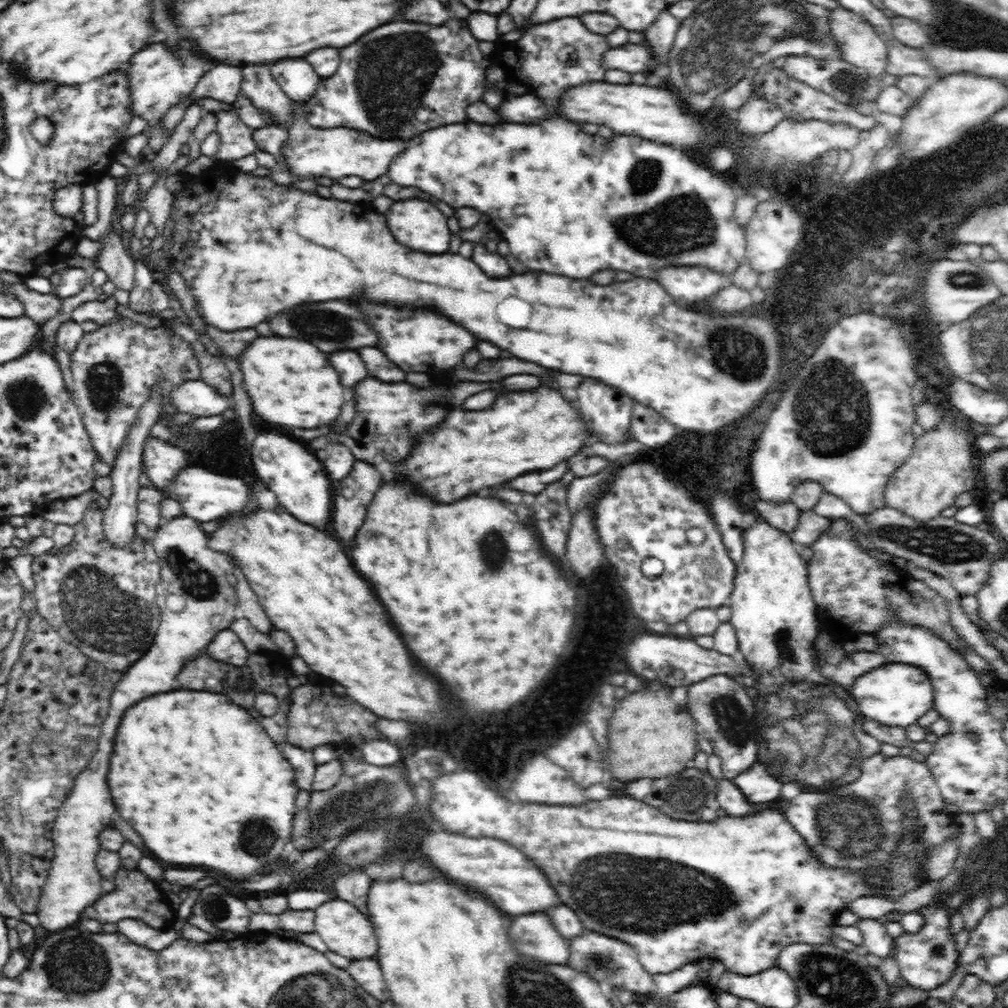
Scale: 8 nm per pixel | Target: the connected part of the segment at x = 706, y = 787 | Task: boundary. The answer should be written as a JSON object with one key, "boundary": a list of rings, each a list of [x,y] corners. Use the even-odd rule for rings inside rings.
{"boundary":[[[686,768],[684,771],[668,776],[668,778],[654,780],[652,782],[652,792],[644,798],[644,802],[658,808],[658,810],[662,810],[664,814],[668,814],[676,820],[710,822],[710,820],[718,818],[718,812],[722,812],[717,799],[718,781],[707,771]]]}

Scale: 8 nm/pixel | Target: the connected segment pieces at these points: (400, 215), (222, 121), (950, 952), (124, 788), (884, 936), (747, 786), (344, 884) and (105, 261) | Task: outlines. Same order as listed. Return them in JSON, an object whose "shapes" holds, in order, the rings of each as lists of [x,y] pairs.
{"shapes":[[[[400,200],[386,212],[388,228],[396,236],[397,242],[411,250],[423,252],[424,254],[446,254],[450,248],[450,237],[452,233],[448,229],[447,216],[440,214],[439,208],[434,208],[430,202],[422,200]]],[[[234,109],[214,112],[214,114],[217,116],[215,130],[221,136],[220,148],[211,156],[215,163],[224,163],[225,160],[235,161],[255,154],[257,146],[251,137],[253,130],[238,117]]],[[[928,906],[922,908],[920,914],[924,916],[922,930],[896,938],[898,948],[895,959],[900,964],[900,976],[906,978],[910,986],[929,991],[952,978],[954,970],[958,968],[959,953],[956,951],[954,934],[949,929],[951,914],[948,914],[948,910],[942,906]]],[[[176,690],[165,691],[166,694],[150,696],[138,706],[134,705],[130,712],[126,712],[126,718],[122,720],[122,730],[118,730],[118,740],[138,740],[138,742],[116,742],[114,744],[114,758],[110,758],[110,794],[114,798],[114,804],[120,812],[120,816],[134,826],[134,830],[142,836],[150,852],[154,852],[160,860],[182,864],[182,866],[196,866],[196,868],[210,868],[224,874],[232,874],[234,878],[248,878],[250,874],[260,872],[266,864],[276,860],[284,846],[290,842],[292,834],[292,822],[294,820],[295,800],[299,792],[296,783],[296,772],[290,762],[278,750],[276,743],[270,738],[266,729],[258,722],[256,713],[248,711],[245,707],[233,703],[226,695],[211,693],[204,690]]],[[[859,918],[855,924],[863,934],[863,945],[868,948],[869,954],[878,956],[881,959],[893,956],[893,938],[886,933],[885,925],[875,918]]],[[[757,762],[748,771],[742,772],[731,782],[745,794],[750,803],[760,807],[762,802],[772,802],[781,795],[784,780],[775,778],[768,773],[767,764]]],[[[356,868],[350,870],[350,872],[344,872],[342,875],[338,875],[334,887],[340,899],[346,899],[346,902],[352,902],[362,913],[364,913],[368,919],[368,894],[372,880],[368,869]]],[[[112,227],[110,228],[110,232],[108,232],[108,236],[106,236],[106,238],[102,238],[102,240],[97,241],[102,244],[103,249],[91,260],[97,262],[96,265],[98,269],[106,272],[109,280],[116,285],[116,289],[125,290],[130,293],[135,286],[136,265],[134,265],[133,258],[126,251],[128,246],[122,243],[122,238],[114,233]]]]}

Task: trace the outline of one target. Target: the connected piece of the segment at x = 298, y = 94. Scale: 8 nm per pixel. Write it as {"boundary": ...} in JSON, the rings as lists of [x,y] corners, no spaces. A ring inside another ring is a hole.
{"boundary":[[[282,58],[269,66],[272,76],[289,99],[304,103],[322,78],[305,58]]]}

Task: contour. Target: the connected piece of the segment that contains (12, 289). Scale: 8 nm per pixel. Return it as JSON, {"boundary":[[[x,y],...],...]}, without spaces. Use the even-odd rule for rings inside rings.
{"boundary":[[[24,282],[12,285],[5,285],[2,294],[17,296],[25,307],[25,314],[39,326],[44,325],[50,318],[54,318],[62,304],[60,299],[54,294],[40,294],[36,290],[30,290]]]}

